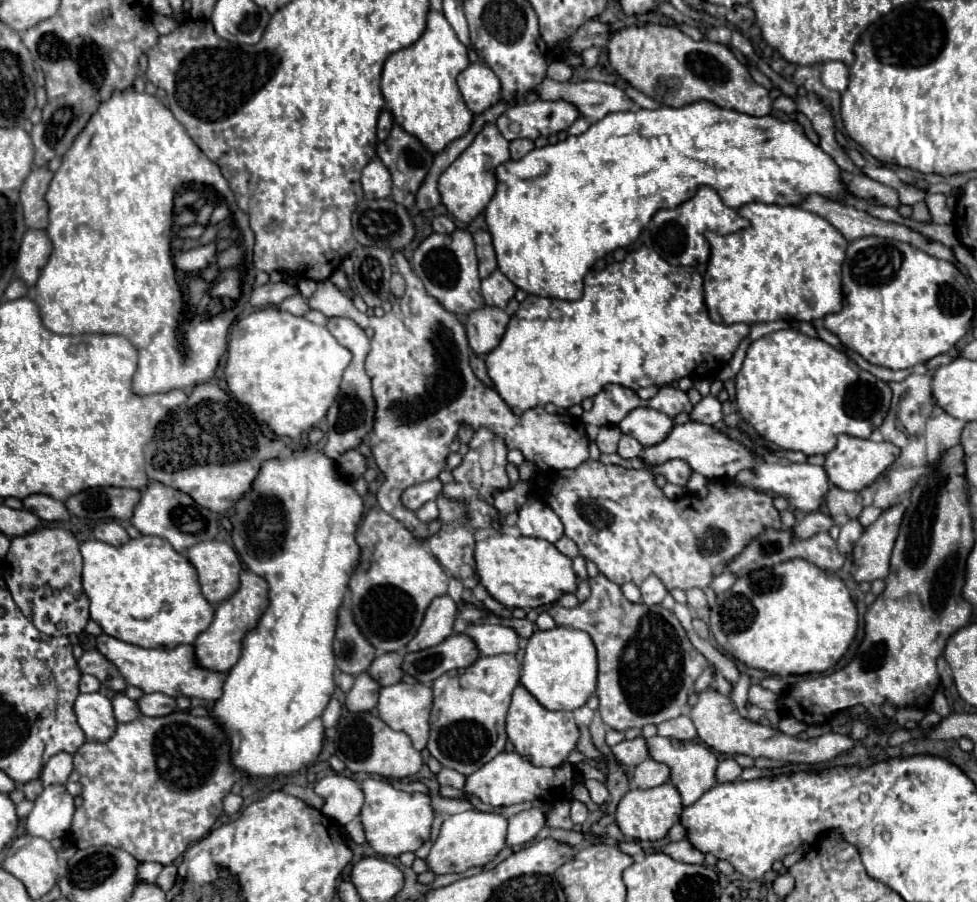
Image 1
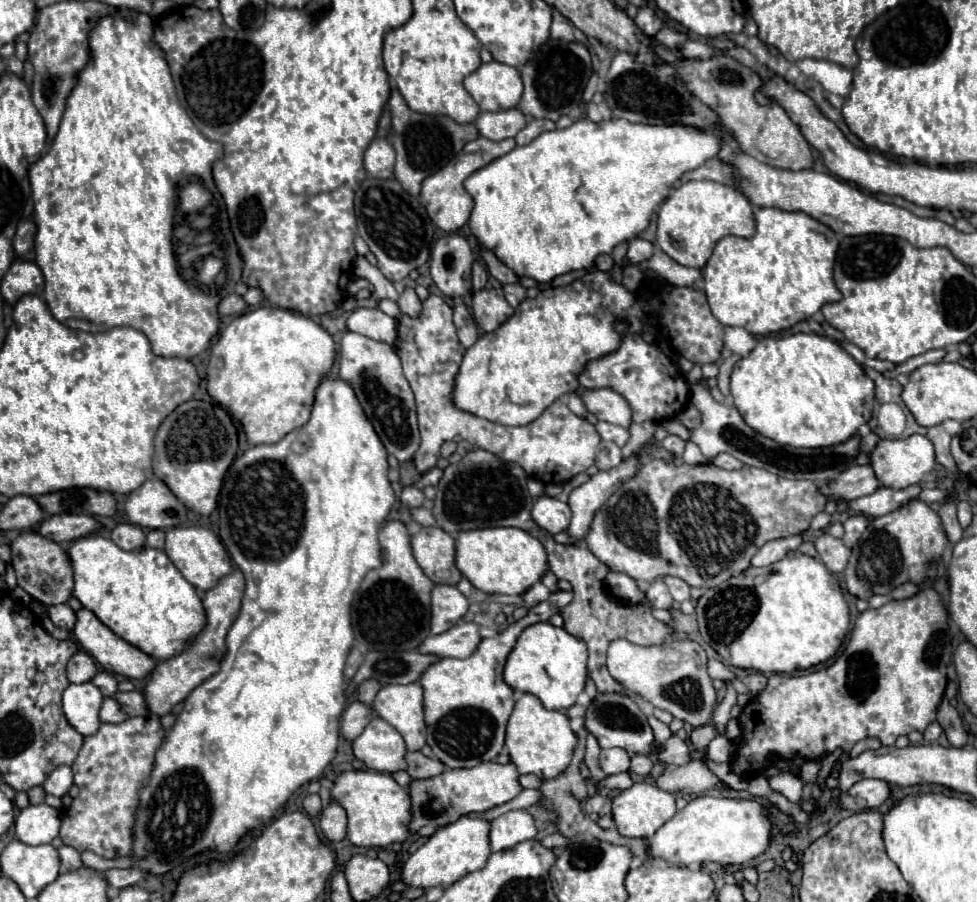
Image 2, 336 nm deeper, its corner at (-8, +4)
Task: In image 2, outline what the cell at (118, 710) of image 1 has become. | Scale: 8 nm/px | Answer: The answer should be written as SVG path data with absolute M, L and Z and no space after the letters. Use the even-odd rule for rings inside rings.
M105 698L103 706L99 710L99 720L101 722L109 722L109 724L119 724L127 718L127 714L121 710L121 706L117 704L115 698Z

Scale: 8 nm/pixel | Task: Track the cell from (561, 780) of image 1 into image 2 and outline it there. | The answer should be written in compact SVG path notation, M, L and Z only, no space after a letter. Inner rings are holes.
M481 762L475 768L459 768L459 770L445 770L439 776L425 778L425 780L411 780L407 786L411 798L411 822L409 832L429 838L439 828L455 822L467 814L481 814L499 804L513 800L523 788L519 786L519 772L515 766L497 764L497 762Z

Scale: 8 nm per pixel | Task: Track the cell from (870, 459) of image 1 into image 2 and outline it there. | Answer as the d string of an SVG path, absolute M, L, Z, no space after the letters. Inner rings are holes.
M913 434L903 440L879 440L877 448L871 452L871 466L877 474L877 480L883 486L907 488L907 486L919 484L923 478L927 478L935 470L937 462L935 462L933 444L925 436Z

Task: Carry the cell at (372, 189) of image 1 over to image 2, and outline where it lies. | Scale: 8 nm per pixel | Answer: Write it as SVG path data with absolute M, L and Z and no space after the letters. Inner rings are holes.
M375 138L365 150L363 164L367 174L373 178L393 178L393 164L395 164L393 146L385 138Z

